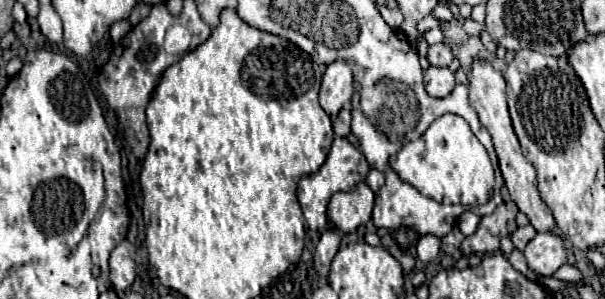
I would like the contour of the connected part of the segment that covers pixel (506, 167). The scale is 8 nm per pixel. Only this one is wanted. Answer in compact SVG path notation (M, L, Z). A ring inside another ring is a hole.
M477 59L471 65L471 73L469 73L469 103L477 111L479 121L487 127L489 135L493 137L493 145L495 145L495 151L497 151L497 157L499 157L499 167L501 167L501 173L503 173L503 179L505 179L505 185L509 189L511 199L515 201L519 211L529 217L531 225L537 229L537 232L551 231L553 225L555 225L555 219L553 219L549 207L539 197L535 169L525 159L525 155L521 153L517 135L515 135L513 125L511 125L511 117L509 117L507 101L505 101L505 79L503 79L501 71L497 71L485 59Z

